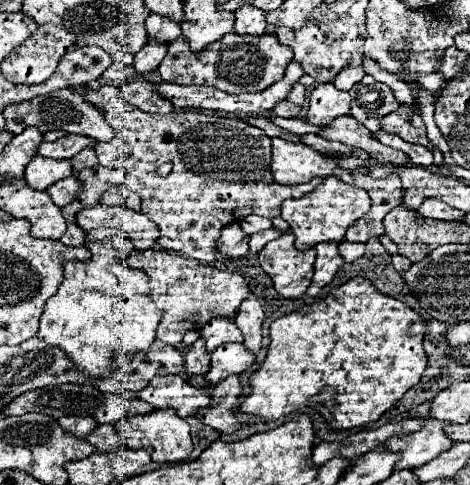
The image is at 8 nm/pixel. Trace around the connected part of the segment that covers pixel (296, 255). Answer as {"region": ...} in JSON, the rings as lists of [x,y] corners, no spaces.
{"region":[[[287,231],[279,239],[267,243],[259,253],[259,265],[273,279],[279,295],[297,299],[305,293],[313,277],[315,249],[295,251],[293,233]]]}

